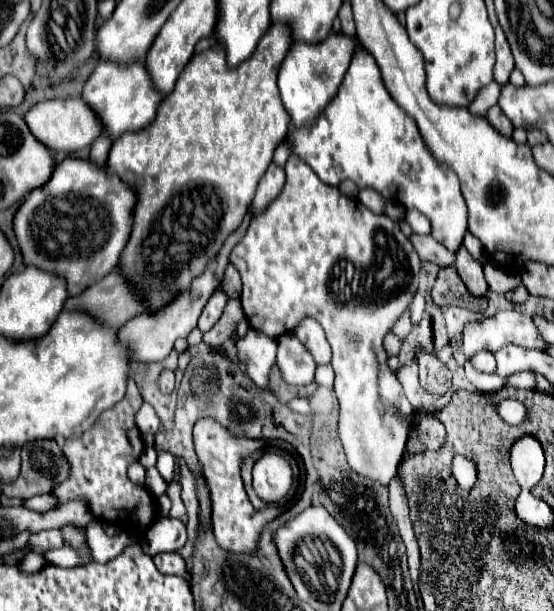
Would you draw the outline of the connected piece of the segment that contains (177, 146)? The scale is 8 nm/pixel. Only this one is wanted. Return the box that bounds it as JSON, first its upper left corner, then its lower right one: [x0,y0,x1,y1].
[107,23,291,311]

